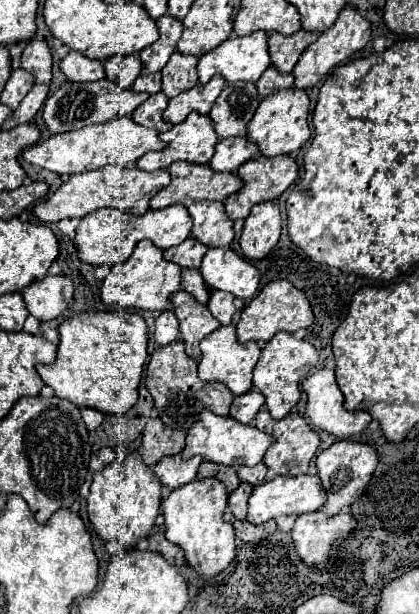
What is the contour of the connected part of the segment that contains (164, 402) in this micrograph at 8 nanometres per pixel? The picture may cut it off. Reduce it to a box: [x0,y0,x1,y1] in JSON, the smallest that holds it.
[146,340,234,432]

